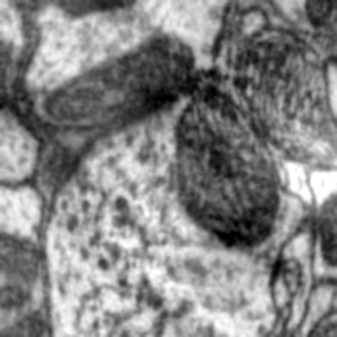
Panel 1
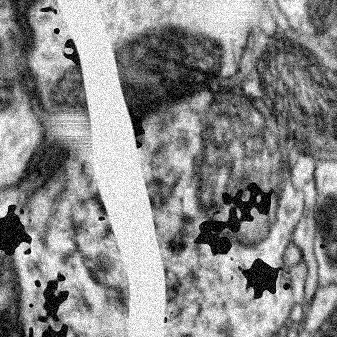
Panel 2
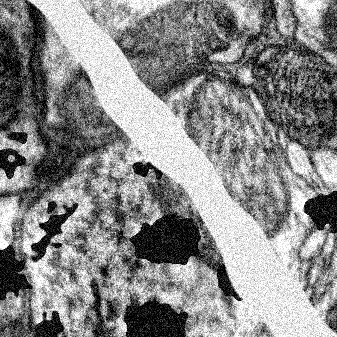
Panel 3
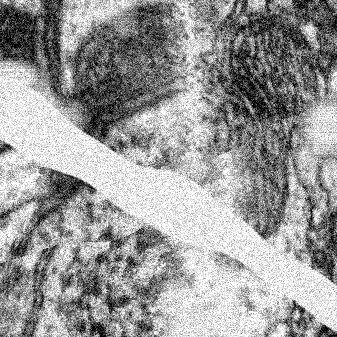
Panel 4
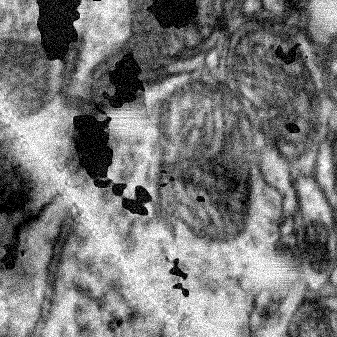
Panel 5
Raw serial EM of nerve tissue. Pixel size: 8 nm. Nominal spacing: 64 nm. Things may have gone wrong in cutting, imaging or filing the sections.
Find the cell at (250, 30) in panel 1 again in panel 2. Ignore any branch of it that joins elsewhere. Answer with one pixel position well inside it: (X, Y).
(268, 26)

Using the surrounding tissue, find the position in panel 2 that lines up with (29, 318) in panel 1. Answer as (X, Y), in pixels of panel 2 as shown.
(0, 316)

